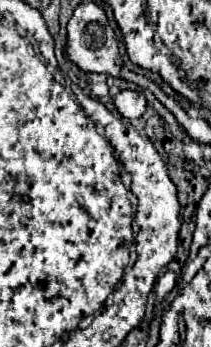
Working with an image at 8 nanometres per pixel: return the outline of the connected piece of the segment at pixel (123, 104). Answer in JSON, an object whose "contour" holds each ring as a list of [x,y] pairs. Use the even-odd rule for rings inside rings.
{"contour":[[[122,90],[114,96],[114,106],[124,118],[134,120],[146,112],[146,98],[138,90]]]}

